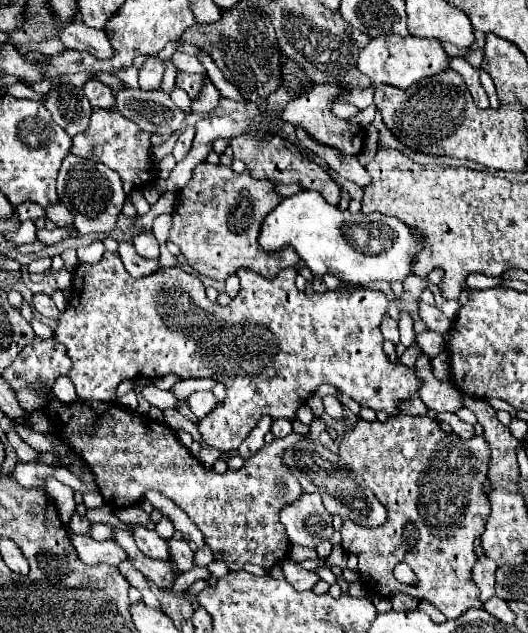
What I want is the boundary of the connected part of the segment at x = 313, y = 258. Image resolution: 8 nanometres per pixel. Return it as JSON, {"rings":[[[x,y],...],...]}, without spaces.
{"rings":[[[299,191],[281,203],[263,219],[259,245],[273,255],[291,247],[305,267],[315,275],[335,275],[343,281],[369,287],[375,281],[403,281],[411,273],[411,261],[421,249],[413,233],[399,221],[381,213],[349,213],[329,205],[317,191]]]}

